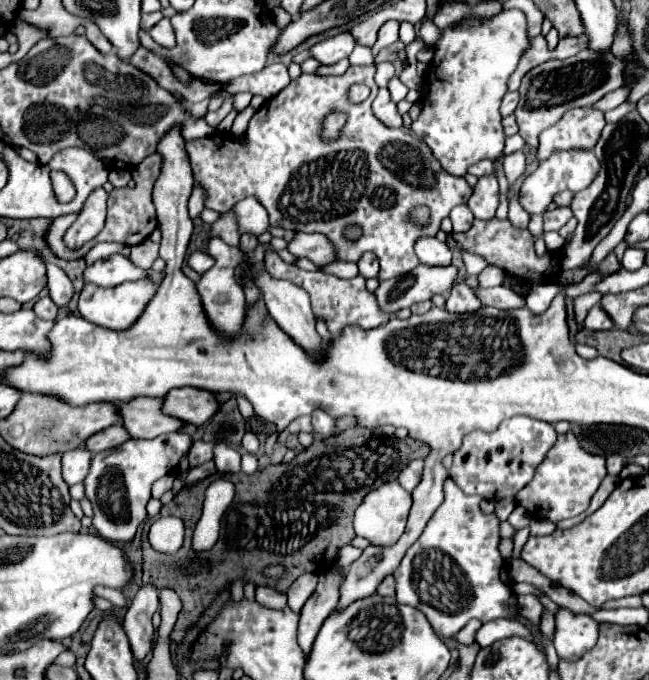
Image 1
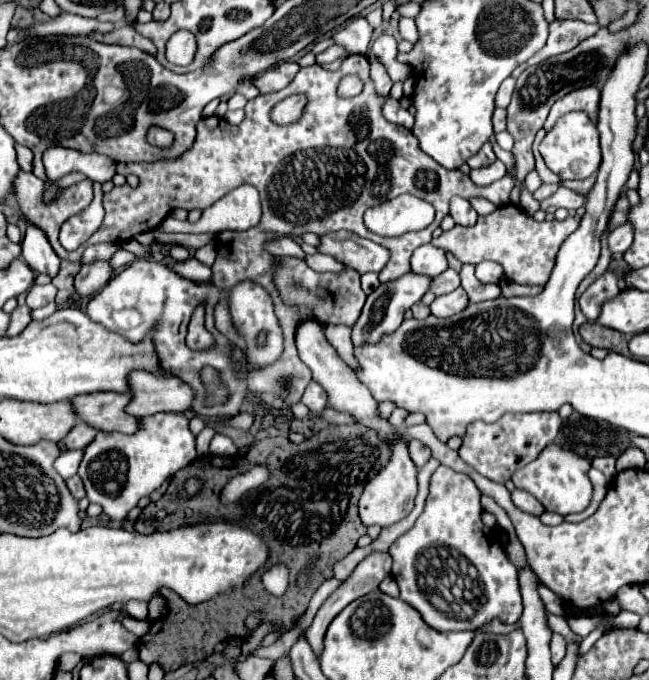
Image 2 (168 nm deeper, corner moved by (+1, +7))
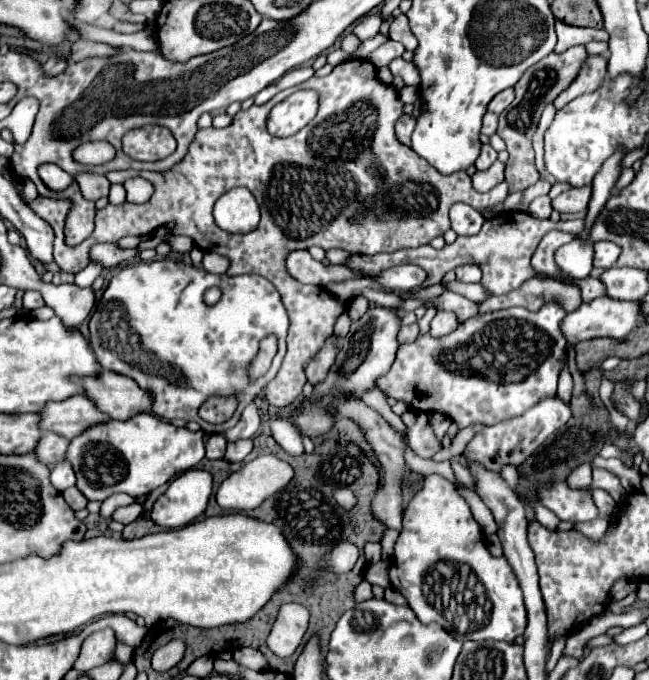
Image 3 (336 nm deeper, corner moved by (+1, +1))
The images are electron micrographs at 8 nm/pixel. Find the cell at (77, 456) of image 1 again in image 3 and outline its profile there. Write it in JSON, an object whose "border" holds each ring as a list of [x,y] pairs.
{"border":[[[68,461],[58,463],[58,465],[52,469],[52,473],[50,473],[50,481],[52,481],[52,485],[54,485],[60,493],[62,493],[64,489],[76,485],[76,477],[74,477],[74,471],[70,469],[70,463],[68,463]]]}

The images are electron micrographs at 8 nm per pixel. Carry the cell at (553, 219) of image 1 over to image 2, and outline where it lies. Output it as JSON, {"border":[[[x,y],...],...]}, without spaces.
{"border":[[[560,187],[552,197],[548,197],[548,199],[542,201],[542,211],[554,213],[554,211],[560,209],[560,207],[564,207],[564,209],[568,209],[568,211],[576,211],[576,209],[584,207],[584,199],[582,199],[582,195],[572,193],[572,191],[566,189],[566,187]]]}

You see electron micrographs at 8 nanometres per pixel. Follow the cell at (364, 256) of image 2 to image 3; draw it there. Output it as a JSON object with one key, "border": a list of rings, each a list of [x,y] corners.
{"border":[[[510,211],[510,213],[502,213],[496,215],[492,219],[488,219],[482,227],[482,231],[474,237],[458,237],[456,243],[446,245],[444,249],[432,249],[430,245],[422,245],[416,249],[402,249],[394,253],[378,253],[378,255],[350,255],[350,259],[346,261],[346,265],[350,269],[356,271],[364,271],[368,275],[376,275],[382,269],[388,269],[392,266],[412,263],[418,265],[422,269],[426,269],[428,281],[426,285],[440,283],[442,277],[456,269],[462,263],[476,263],[482,269],[482,287],[490,293],[490,295],[506,295],[514,289],[518,289],[526,279],[536,277],[532,265],[530,265],[530,257],[536,251],[540,239],[550,231],[550,229],[566,229],[570,233],[580,233],[584,231],[584,221],[582,219],[574,219],[574,221],[552,221],[552,219],[538,219],[532,217],[528,213],[522,211]]]}

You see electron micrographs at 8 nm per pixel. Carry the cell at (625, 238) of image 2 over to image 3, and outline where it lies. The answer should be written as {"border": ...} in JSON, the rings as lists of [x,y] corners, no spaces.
{"border":[[[598,241],[594,245],[594,267],[610,269],[616,263],[618,255],[620,255],[620,247],[616,247],[616,243]]]}

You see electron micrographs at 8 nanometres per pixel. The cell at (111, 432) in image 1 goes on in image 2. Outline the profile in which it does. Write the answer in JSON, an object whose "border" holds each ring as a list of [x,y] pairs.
{"border":[[[78,423],[66,437],[64,437],[64,445],[68,449],[86,449],[86,445],[90,445],[90,441],[98,435],[98,429],[92,429],[92,425],[86,423]]]}

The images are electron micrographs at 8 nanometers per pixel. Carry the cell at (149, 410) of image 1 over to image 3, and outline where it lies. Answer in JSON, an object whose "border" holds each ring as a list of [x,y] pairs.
{"border":[[[72,395],[70,399],[46,403],[40,411],[40,429],[52,431],[66,439],[80,435],[86,427],[108,421],[108,415],[96,409],[96,405],[84,395]]]}

